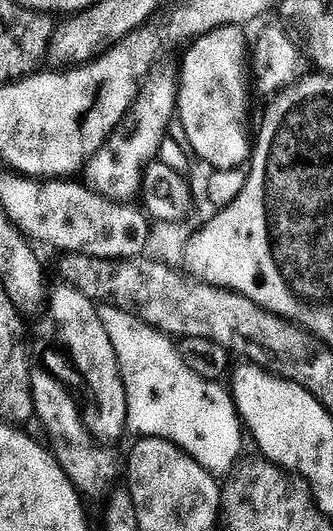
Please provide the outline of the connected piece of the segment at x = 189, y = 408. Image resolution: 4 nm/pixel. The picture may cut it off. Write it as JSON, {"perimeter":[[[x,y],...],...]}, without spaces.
{"perimeter":[[[141,325],[134,334],[134,340],[145,350],[144,354],[148,360],[148,382],[150,394],[136,393],[131,397],[128,407],[127,425],[136,432],[136,436],[143,439],[169,440],[176,444],[184,452],[190,454],[199,464],[218,478],[231,475],[244,450],[246,432],[243,421],[236,409],[231,391],[227,388],[220,388],[210,380],[201,377],[190,367],[185,355],[173,345],[173,339],[156,328],[148,325]]]}

